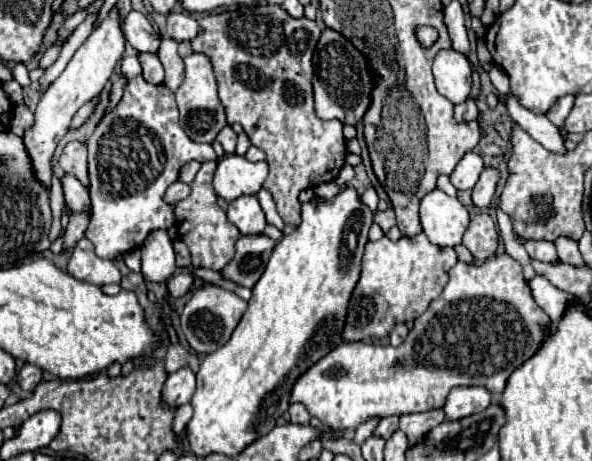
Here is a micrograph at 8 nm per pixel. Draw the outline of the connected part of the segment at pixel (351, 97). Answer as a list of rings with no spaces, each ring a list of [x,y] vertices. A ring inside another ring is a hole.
[[[325,29],[313,53],[313,91],[315,113],[319,119],[339,119],[347,125],[357,125],[369,107],[371,75],[367,71],[363,55],[337,31]]]

